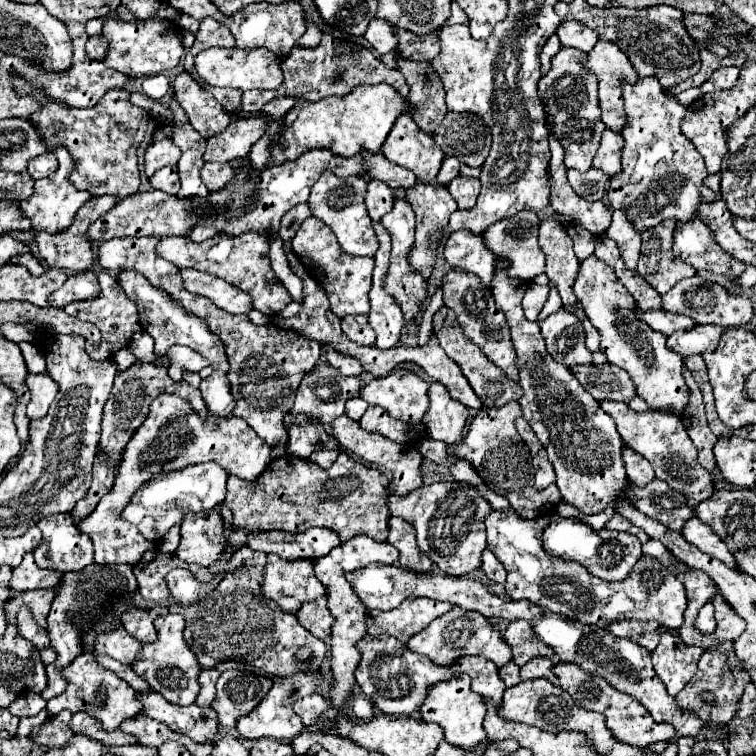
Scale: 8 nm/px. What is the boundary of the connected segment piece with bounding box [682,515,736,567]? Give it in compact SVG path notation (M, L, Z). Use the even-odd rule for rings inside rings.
M696 515L694 519L688 519L682 527L682 535L688 543L696 545L702 553L708 553L708 555L714 555L716 559L720 559L722 563L726 563L728 567L736 567L734 563L734 557L732 553L728 551L726 543L704 523L700 521Z

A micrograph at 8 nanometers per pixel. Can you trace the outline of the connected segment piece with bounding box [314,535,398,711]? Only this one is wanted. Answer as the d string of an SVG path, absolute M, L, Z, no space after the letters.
M358 535L358 537L342 543L342 547L336 547L334 551L330 551L330 555L314 559L314 575L326 587L328 609L330 609L330 615L334 617L332 637L330 637L330 651L332 651L330 663L332 663L332 675L334 675L336 685L332 689L330 703L336 711L342 711L346 707L346 703L352 699L352 687L356 683L354 669L358 667L358 661L360 661L360 651L356 649L356 641L362 639L362 635L366 635L366 607L356 597L350 583L346 581L346 573L362 569L374 561L384 565L392 565L398 561L398 551L390 543L378 543L366 535Z

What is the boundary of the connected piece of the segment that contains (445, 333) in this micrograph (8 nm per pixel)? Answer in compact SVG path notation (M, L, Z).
M442 307L434 315L434 333L440 341L440 347L446 351L446 355L460 365L464 377L468 379L470 387L480 397L484 407L504 407L508 401L518 401L522 397L522 387L518 383L510 381L506 377L506 373L502 369L498 369L490 359L486 359L486 355L480 351L480 347L466 337L466 333L462 331L462 327L460 327L460 323L458 323L452 309Z

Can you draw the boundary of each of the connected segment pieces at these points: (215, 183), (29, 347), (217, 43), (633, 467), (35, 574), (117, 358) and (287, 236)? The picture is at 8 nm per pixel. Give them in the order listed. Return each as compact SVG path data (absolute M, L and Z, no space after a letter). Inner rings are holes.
M204 163L200 177L208 187L208 191L218 191L222 189L224 183L228 183L234 177L234 173L230 163Z
M20 343L20 349L22 349L24 361L26 361L26 367L28 367L30 373L44 373L46 371L44 353L36 345L32 345L32 343Z
M202 19L200 21L200 31L196 35L196 41L194 45L186 51L186 59L184 59L184 67L186 71L196 79L200 81L196 69L194 69L194 57L208 49L208 47L236 47L236 39L234 35L230 33L230 29L226 29L226 25L220 25L218 21L214 19Z
M622 447L622 459L624 459L624 467L626 467L626 475L630 481L638 483L638 485L646 485L650 483L650 479L654 479L654 469L652 465L642 459L642 455L638 455L634 449L630 447Z
M24 555L24 561L12 571L10 589L12 591L30 591L30 589L54 589L62 579L58 571L40 569L34 561L34 555Z
M124 347L118 351L118 355L114 355L114 363L116 363L116 369L118 373L126 371L130 367L130 363L134 363L134 355L130 351L130 347Z
M308 203L290 209L290 213L286 213L286 217L282 219L282 225L280 225L280 231L278 231L280 237L282 237L284 241L290 241L290 239L296 235L298 227L302 225L302 221L308 219L308 217L310 217L310 207L308 207Z

